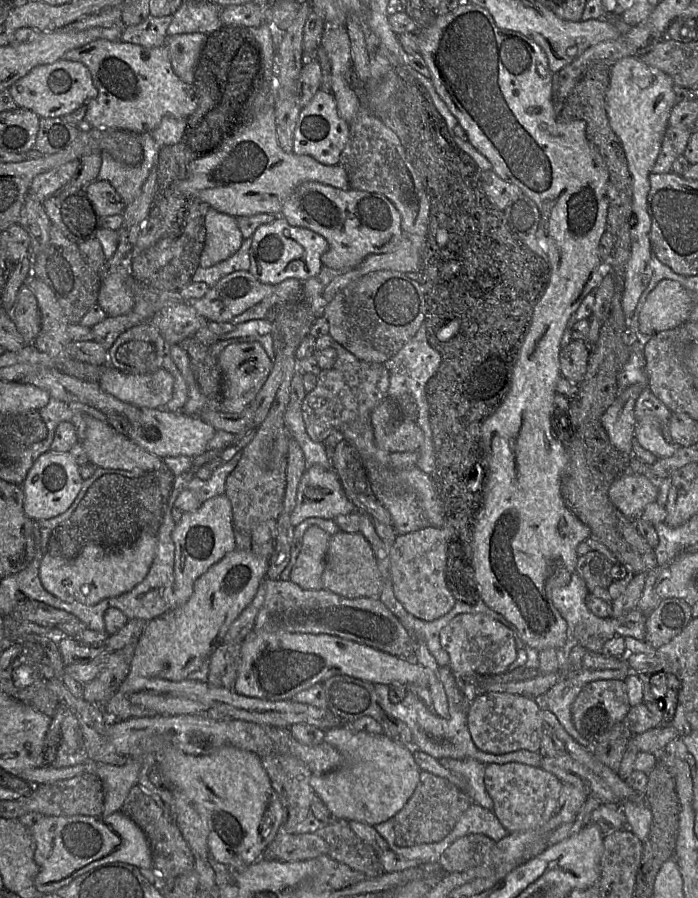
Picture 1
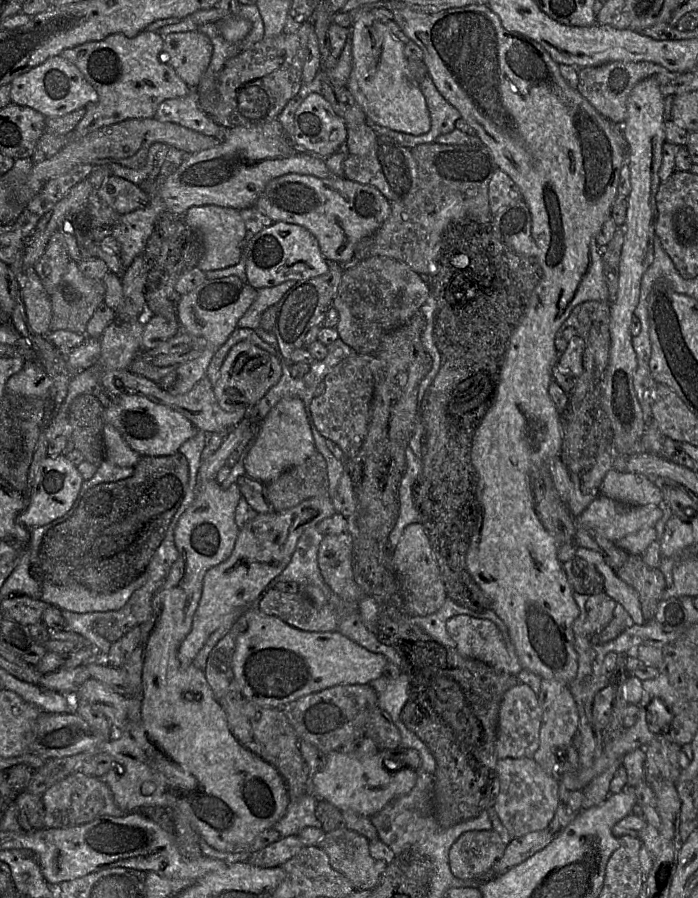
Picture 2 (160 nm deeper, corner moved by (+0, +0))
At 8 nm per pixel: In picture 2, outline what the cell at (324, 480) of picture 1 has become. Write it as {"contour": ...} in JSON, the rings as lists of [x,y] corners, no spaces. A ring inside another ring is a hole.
{"contour":[[[329,495],[318,496],[283,511],[258,513],[240,529],[230,556],[205,574],[192,628],[178,649],[178,659],[183,667],[193,664],[210,635],[223,624],[225,616],[235,609],[257,607],[255,602],[289,564],[303,532],[335,513],[332,498]]]}

